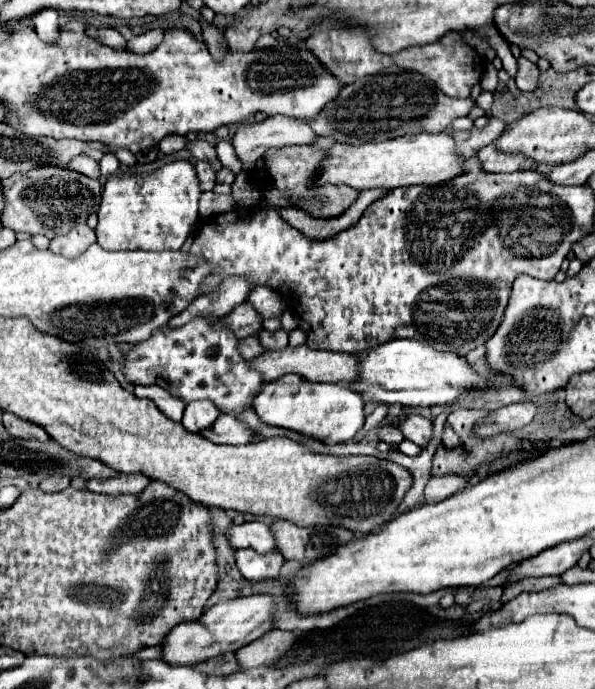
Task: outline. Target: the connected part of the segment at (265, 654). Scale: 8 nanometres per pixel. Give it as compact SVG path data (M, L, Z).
M271 630L263 634L259 640L243 646L237 652L237 660L241 668L257 668L261 664L271 664L287 654L287 650L295 644L295 632L287 630Z

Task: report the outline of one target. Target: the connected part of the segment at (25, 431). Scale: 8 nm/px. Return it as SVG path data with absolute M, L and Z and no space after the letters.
M3 412L3 424L5 424L7 432L11 432L13 436L19 436L23 440L39 440L39 442L51 440L51 436L47 436L47 432L43 428L39 428L37 424L31 424L27 420L21 420L11 412Z

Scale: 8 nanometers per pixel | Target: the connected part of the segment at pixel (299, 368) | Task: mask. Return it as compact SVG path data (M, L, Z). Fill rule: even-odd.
M307 344L301 346L287 346L283 350L273 350L273 352L265 352L259 358L249 362L251 368L255 368L257 372L263 374L265 382L273 382L285 374L299 374L311 382L355 382L359 380L359 366L361 366L361 358L357 354L347 354L347 352L325 352L325 350L313 350Z

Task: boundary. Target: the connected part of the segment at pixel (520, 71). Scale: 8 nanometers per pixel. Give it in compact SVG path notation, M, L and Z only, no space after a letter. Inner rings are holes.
M519 58L517 60L517 74L515 74L515 84L517 84L517 88L519 90L523 90L523 92L531 92L531 90L535 90L535 86L537 86L537 76L539 76L539 70L537 70L537 66L533 64L533 62L529 62L527 58Z

